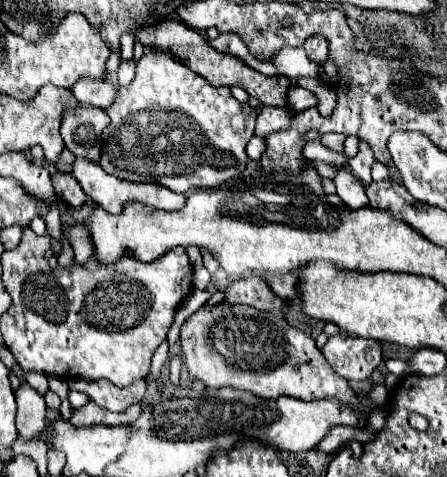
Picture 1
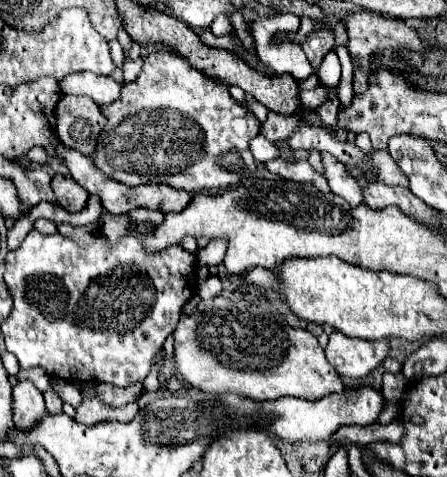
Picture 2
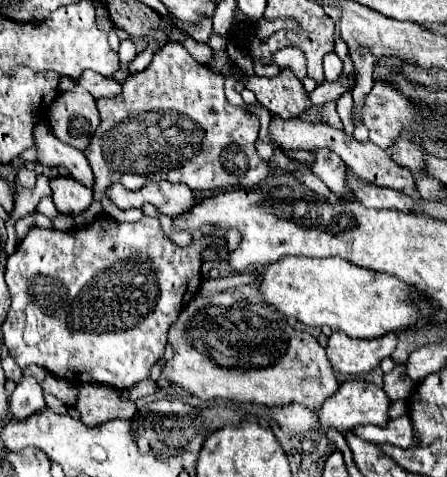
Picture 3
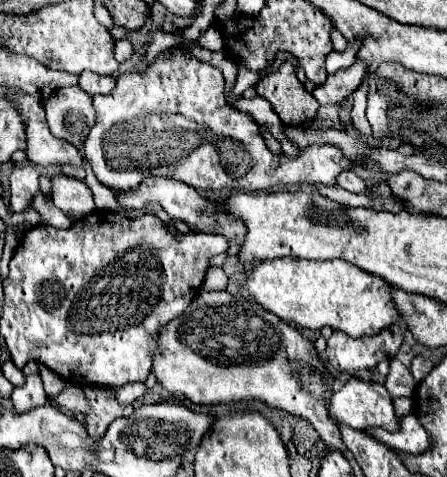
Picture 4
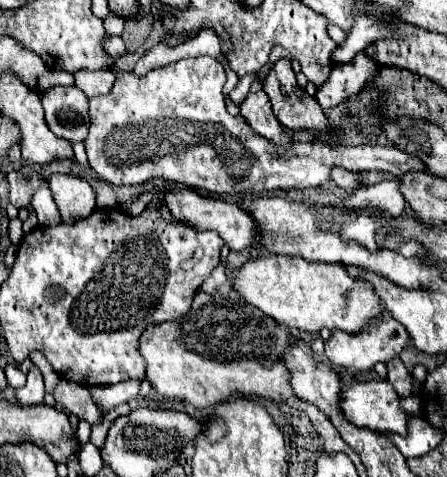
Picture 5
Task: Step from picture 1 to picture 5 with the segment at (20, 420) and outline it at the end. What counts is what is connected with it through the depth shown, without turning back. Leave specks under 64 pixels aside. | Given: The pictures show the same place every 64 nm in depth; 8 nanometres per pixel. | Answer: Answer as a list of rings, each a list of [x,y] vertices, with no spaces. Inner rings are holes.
[[[36,366],[30,368],[28,372],[28,382],[24,384],[24,388],[16,388],[16,400],[22,406],[30,406],[30,404],[42,404],[44,402],[44,382],[42,382],[42,374]]]

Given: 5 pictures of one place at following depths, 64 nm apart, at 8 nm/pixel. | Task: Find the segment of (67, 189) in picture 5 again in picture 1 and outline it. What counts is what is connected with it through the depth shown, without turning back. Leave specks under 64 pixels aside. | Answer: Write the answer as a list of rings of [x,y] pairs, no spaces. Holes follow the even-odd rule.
[[[56,172],[50,176],[56,196],[60,200],[64,200],[68,206],[72,206],[74,210],[78,210],[84,202],[86,202],[86,194],[82,190],[82,186],[78,184],[78,180],[72,174],[64,174],[64,172]]]

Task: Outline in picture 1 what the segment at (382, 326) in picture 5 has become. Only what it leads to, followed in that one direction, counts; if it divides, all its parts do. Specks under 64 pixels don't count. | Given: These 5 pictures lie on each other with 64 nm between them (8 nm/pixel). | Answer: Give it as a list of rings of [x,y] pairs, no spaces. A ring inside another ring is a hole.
[[[336,334],[322,348],[334,372],[346,380],[366,380],[382,362],[382,344],[368,338]]]

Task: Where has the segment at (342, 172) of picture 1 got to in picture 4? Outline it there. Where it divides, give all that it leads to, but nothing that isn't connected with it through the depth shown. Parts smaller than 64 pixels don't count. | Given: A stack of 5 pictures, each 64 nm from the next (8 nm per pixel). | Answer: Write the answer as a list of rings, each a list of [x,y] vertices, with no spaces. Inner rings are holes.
[[[176,50],[174,54],[158,54],[158,58],[144,72],[128,72],[118,76],[118,84],[108,96],[94,96],[96,124],[84,142],[84,156],[90,162],[94,176],[100,184],[108,188],[138,190],[138,186],[150,176],[166,176],[172,180],[182,180],[196,190],[266,190],[272,186],[294,186],[294,184],[336,184],[336,176],[352,164],[346,156],[340,156],[338,148],[332,146],[312,146],[300,152],[296,160],[288,156],[274,156],[264,138],[260,136],[260,126],[250,114],[240,112],[226,102],[222,72],[194,56]]]

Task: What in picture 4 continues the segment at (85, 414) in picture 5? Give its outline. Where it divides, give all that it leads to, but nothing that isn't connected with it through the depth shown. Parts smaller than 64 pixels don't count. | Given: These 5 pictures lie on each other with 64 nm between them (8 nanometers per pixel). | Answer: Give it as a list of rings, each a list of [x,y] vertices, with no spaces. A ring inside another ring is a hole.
[[[68,384],[66,390],[60,396],[56,396],[56,402],[62,408],[72,410],[72,412],[86,412],[88,410],[88,404],[84,400],[84,394],[82,394],[80,386],[76,386],[76,384]]]

